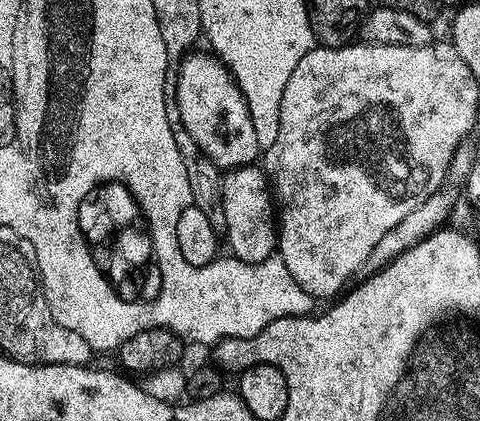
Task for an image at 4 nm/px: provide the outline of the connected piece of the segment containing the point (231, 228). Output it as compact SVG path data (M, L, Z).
M257 165L231 170L222 180L222 203L227 221L224 242L242 264L256 264L268 260L278 245L276 206L265 173Z

